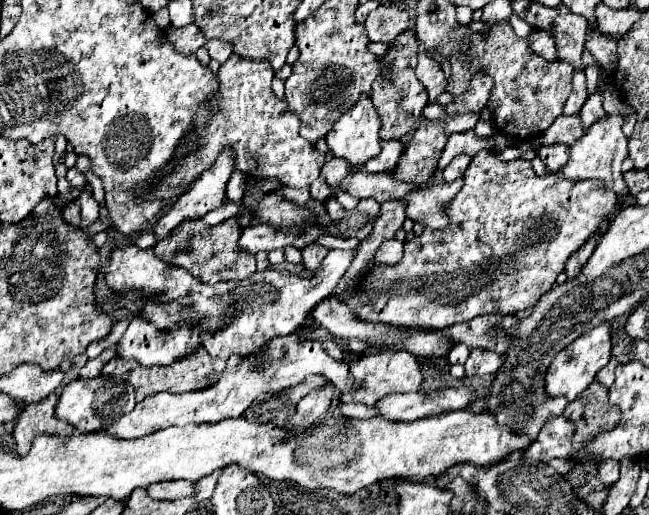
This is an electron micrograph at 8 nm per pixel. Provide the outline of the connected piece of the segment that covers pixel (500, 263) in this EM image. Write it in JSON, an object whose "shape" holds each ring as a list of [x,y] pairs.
{"shape":[[[477,153],[471,159],[471,165],[465,173],[465,185],[463,189],[445,205],[445,213],[449,215],[449,223],[445,229],[431,229],[425,227],[421,235],[415,235],[411,241],[405,241],[405,255],[397,265],[375,265],[373,269],[369,269],[361,281],[355,283],[355,287],[349,287],[349,291],[343,293],[343,303],[347,305],[347,309],[357,317],[361,315],[359,307],[363,307],[363,319],[367,321],[377,321],[377,323],[385,323],[385,325],[403,325],[403,327],[431,327],[431,329],[445,329],[451,327],[455,323],[465,323],[473,317],[479,315],[491,315],[491,313],[501,313],[501,315],[513,315],[521,309],[529,309],[533,307],[541,295],[545,295],[553,285],[557,275],[563,271],[565,261],[569,259],[571,253],[575,253],[599,227],[603,221],[611,219],[611,213],[617,211],[617,195],[611,193],[611,189],[607,189],[603,185],[603,181],[579,181],[579,185],[571,185],[561,173],[553,173],[547,177],[539,177],[535,175],[531,161],[501,161],[495,153]]]}

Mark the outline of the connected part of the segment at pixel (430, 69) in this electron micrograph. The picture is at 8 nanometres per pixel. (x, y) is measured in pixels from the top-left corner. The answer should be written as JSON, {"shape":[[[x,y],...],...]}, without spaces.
{"shape":[[[419,41],[419,63],[417,63],[417,79],[425,85],[427,93],[429,93],[429,101],[435,103],[437,95],[441,95],[445,91],[445,75],[441,71],[441,65],[437,61],[433,61],[427,55],[427,47]]]}

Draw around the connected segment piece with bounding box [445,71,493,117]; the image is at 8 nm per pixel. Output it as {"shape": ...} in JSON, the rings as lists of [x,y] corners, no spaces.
{"shape":[[[483,71],[473,73],[467,89],[461,95],[455,95],[449,105],[445,105],[447,117],[459,113],[481,113],[491,99],[491,91],[493,91],[493,79]]]}

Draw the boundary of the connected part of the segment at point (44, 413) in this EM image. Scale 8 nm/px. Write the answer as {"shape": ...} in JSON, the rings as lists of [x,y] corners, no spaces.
{"shape":[[[51,393],[45,401],[31,403],[31,405],[23,407],[19,421],[17,421],[17,427],[13,431],[19,455],[25,455],[31,449],[31,441],[39,433],[51,433],[51,435],[67,437],[75,431],[75,427],[71,427],[67,421],[59,421],[55,417],[57,401],[59,401],[59,397],[55,393]]]}

